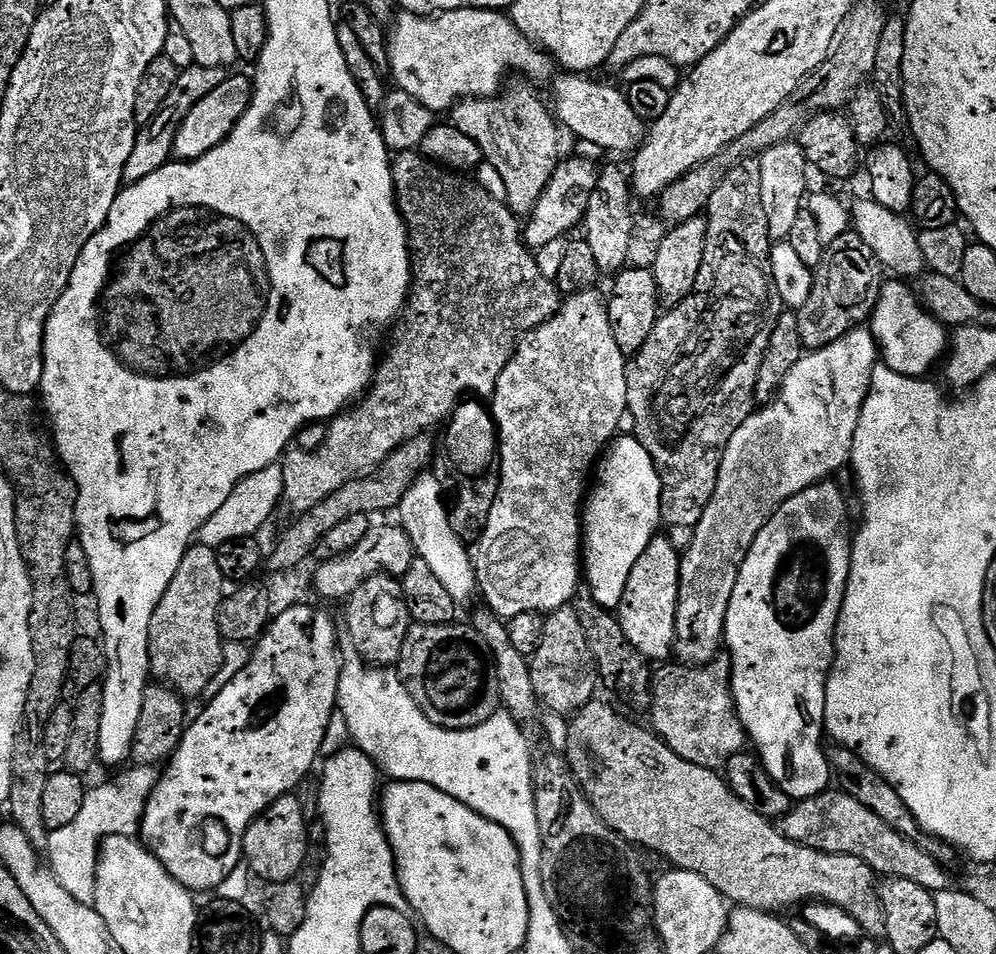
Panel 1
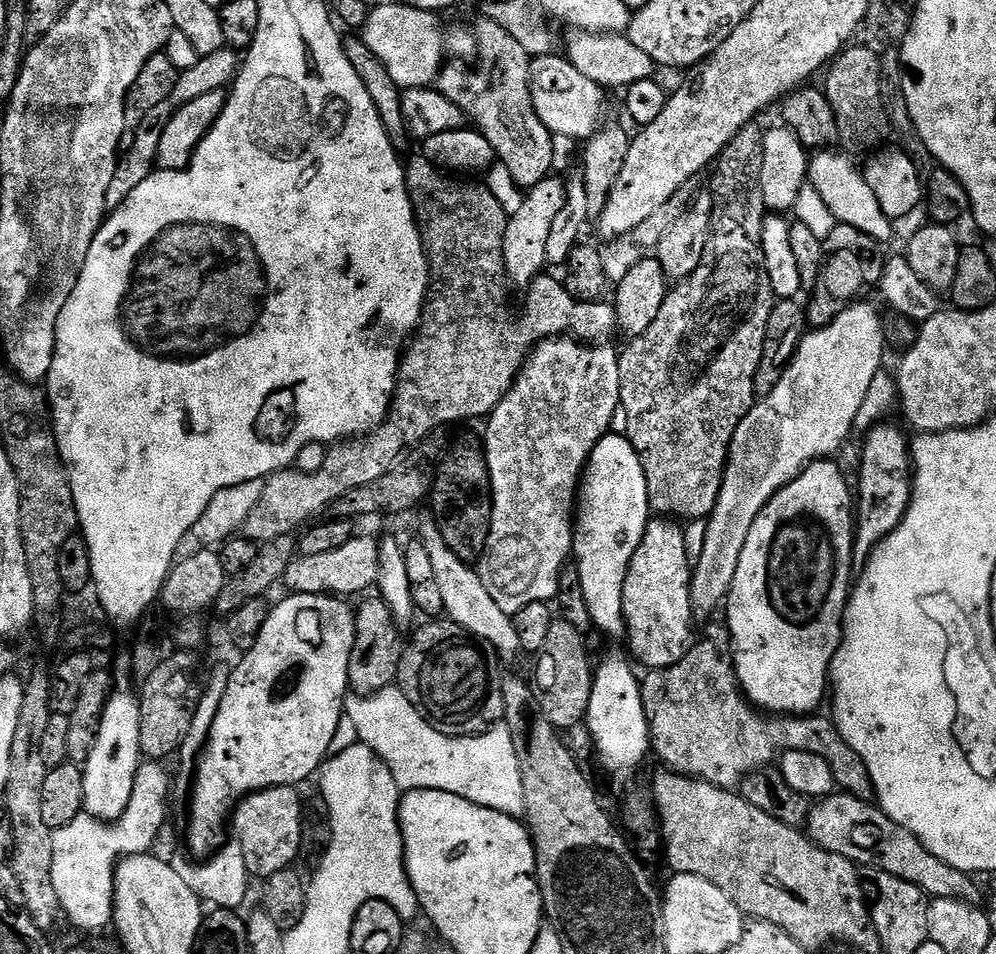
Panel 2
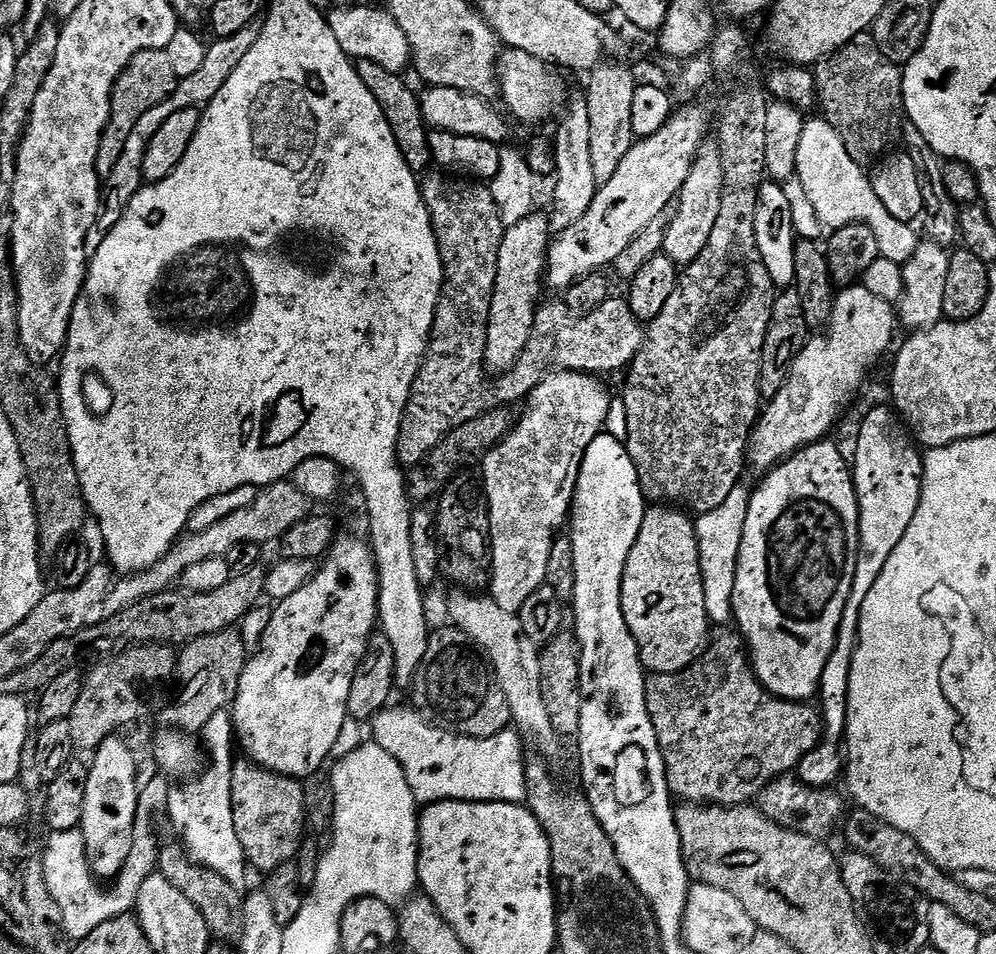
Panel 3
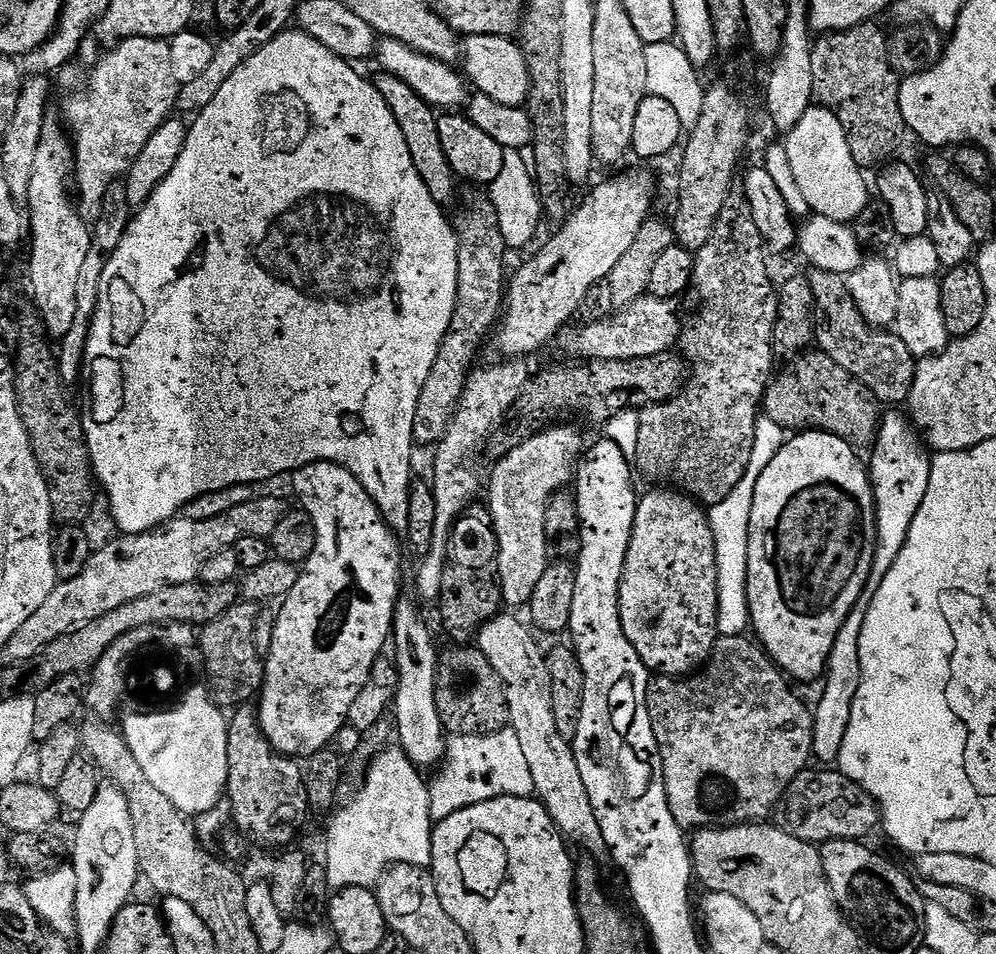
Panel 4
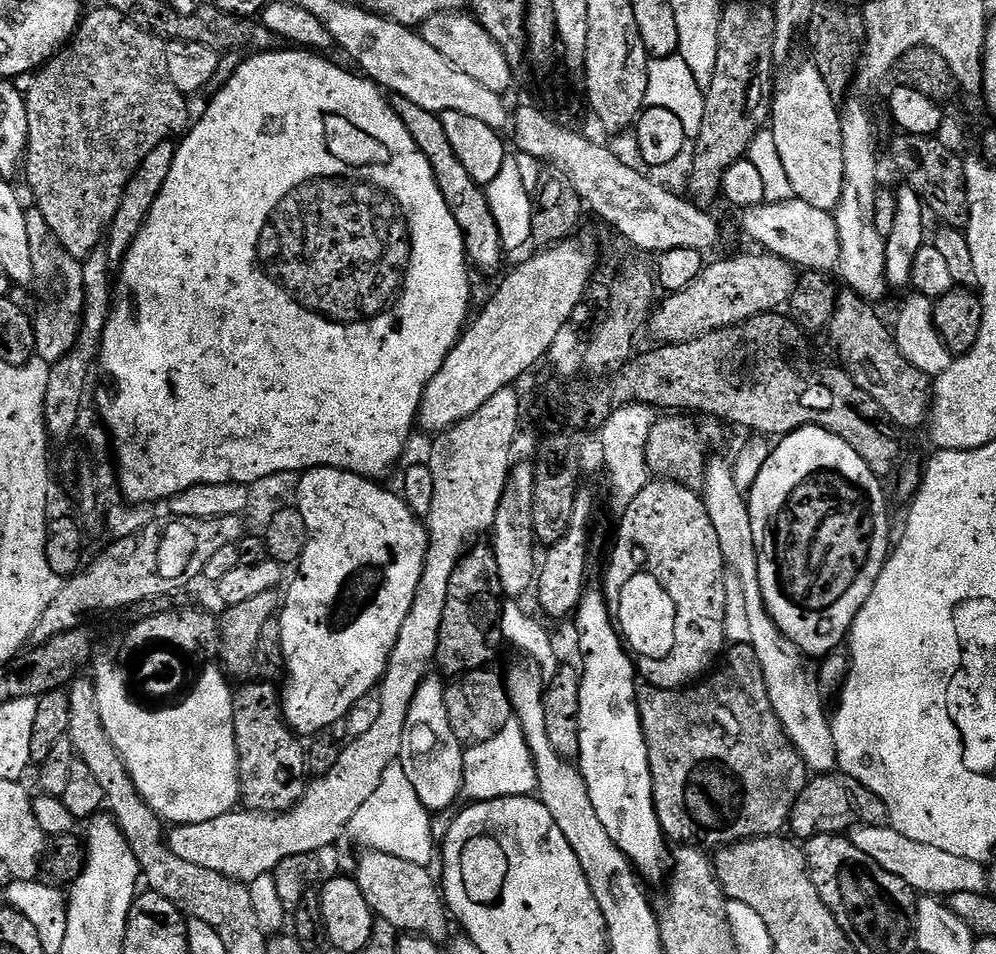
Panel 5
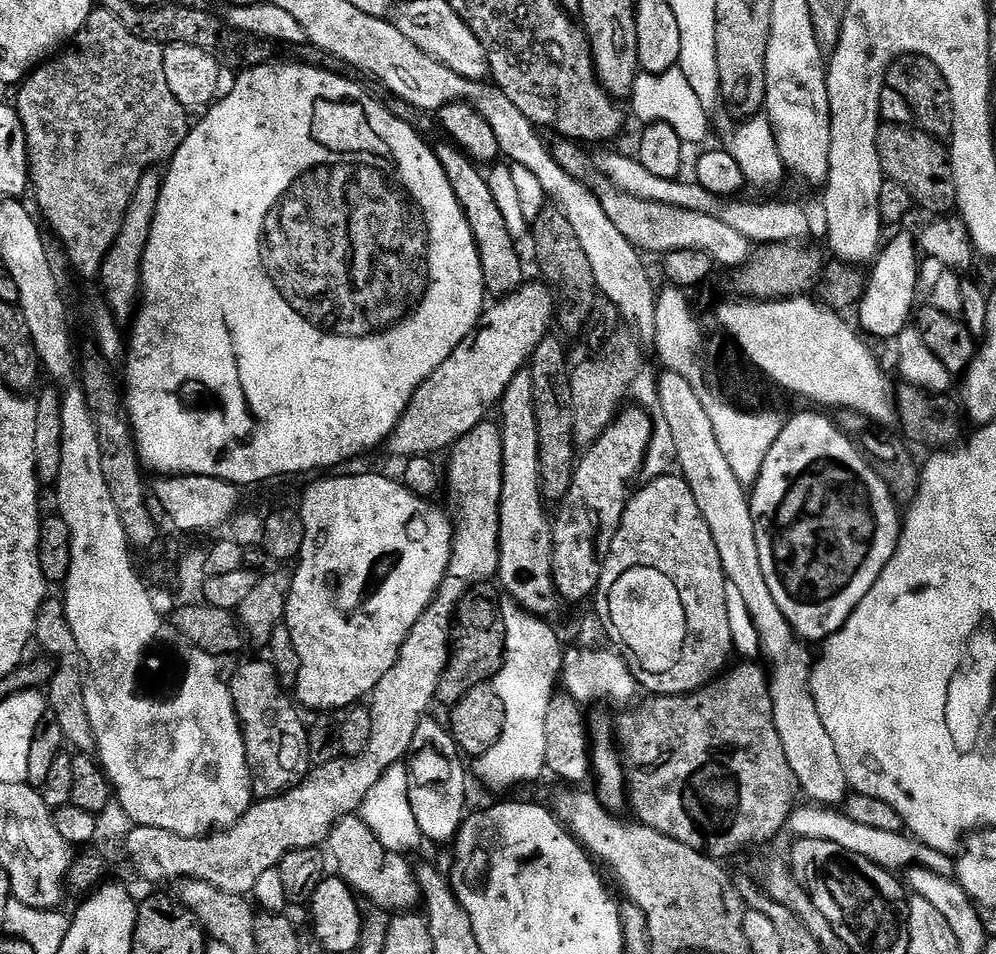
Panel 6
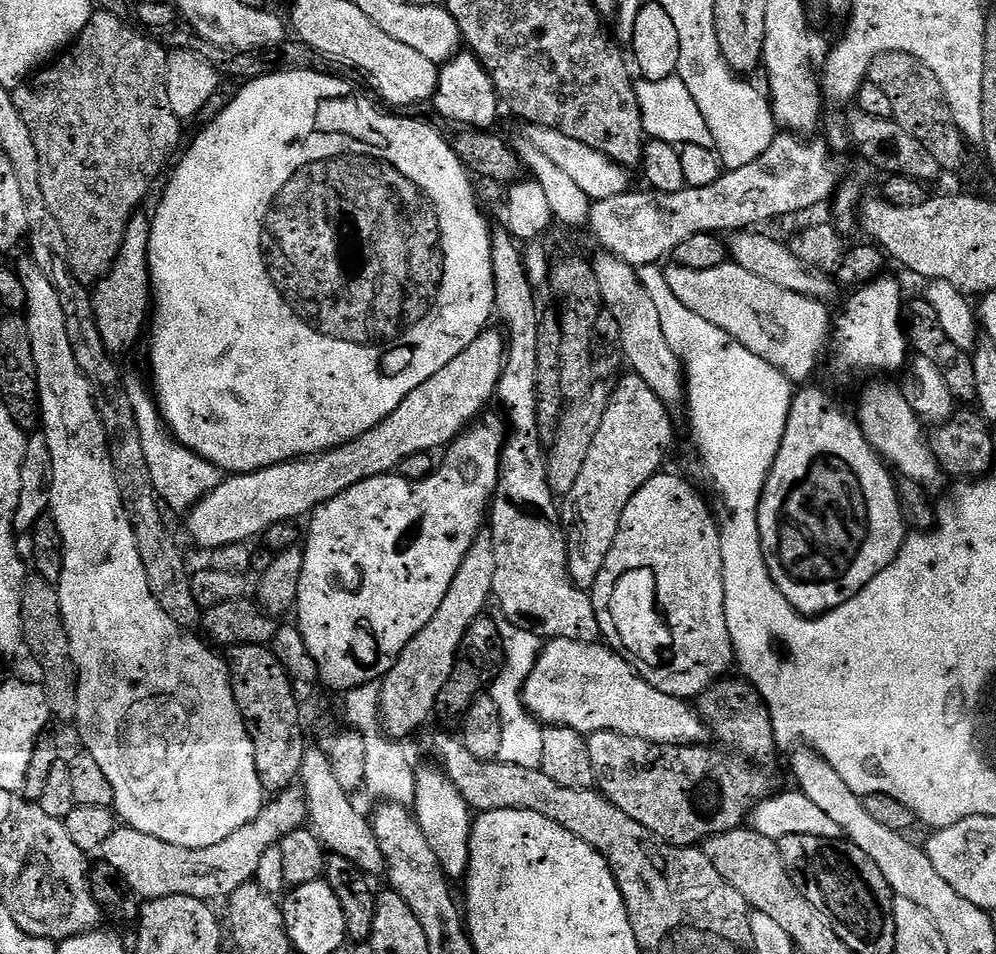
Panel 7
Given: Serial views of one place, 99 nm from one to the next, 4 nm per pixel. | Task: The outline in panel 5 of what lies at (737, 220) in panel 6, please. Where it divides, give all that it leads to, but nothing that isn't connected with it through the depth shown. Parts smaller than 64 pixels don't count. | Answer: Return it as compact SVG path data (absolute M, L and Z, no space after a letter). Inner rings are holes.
M793 198L782 203L765 202L758 207L745 209L741 216L742 228L750 239L758 243L755 245L790 261L797 268L830 272L839 265L841 243L838 242L836 219L831 213Z

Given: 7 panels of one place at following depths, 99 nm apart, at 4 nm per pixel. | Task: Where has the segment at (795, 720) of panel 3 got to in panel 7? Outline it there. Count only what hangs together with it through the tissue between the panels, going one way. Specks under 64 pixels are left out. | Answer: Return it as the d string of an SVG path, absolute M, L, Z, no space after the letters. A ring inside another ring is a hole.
M721 678L711 684L698 697L698 711L709 729L716 731L716 736L732 752L740 756L727 756L716 748L699 744L652 744L642 738L624 736L621 732L593 732L587 737L592 765L597 773L602 774L602 792L612 804L622 810L634 822L650 830L660 840L676 844L680 848L699 845L711 836L730 832L741 827L749 819L750 813L761 800L769 795L772 784L760 768L755 768L748 760L764 764L778 752L774 738L774 726L770 710L758 690L747 680Z

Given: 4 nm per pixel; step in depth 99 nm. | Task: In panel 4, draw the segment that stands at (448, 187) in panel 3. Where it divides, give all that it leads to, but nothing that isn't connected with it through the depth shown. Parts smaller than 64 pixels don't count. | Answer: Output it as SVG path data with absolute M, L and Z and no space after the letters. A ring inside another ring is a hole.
M484 198L484 200L470 201L457 216L454 216L454 227L456 230L456 241L460 247L458 250L458 294L456 295L456 309L452 315L451 327L442 342L442 346L438 350L438 358L434 362L434 370L430 370L430 378L426 378L426 386L422 386L422 394L418 398L418 410L414 410L414 434L412 435L412 439L417 445L429 444L429 446L435 446L439 444L441 438L446 434L452 417L456 415L456 408L459 406L460 399L464 393L464 385L467 384L469 375L473 371L474 363L472 364L472 362L476 358L476 351L479 350L480 343L484 340L484 335L486 335L488 331L488 335L493 331L494 325L498 320L498 309L501 307L502 301L506 296L506 272L504 276L504 252L506 253L506 245L502 238L502 230L498 230L498 214L494 210L491 199ZM645 294L630 302L623 310L613 311L607 320L577 327L568 348L581 361L633 360L660 356L679 341L682 319L676 300L663 300Z

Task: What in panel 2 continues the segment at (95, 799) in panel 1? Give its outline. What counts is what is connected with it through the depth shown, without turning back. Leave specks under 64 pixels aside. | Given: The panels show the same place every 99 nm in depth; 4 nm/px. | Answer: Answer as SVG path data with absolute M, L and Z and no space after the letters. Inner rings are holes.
M160 762L141 763L134 778L134 794L130 806L119 820L100 820L97 816L81 814L74 822L55 829L54 890L58 894L61 913L76 928L96 932L113 923L112 899L116 885L116 865L126 856L143 856L153 851L152 843L164 828L168 816L168 798L173 791L173 777L168 776Z

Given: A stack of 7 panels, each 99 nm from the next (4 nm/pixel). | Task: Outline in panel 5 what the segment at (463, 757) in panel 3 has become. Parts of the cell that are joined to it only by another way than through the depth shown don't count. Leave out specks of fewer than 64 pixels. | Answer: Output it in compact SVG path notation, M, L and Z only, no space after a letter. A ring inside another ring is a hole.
M507 724L494 738L471 745L464 754L463 795L472 802L507 796L530 796L536 792L536 767L520 725Z

